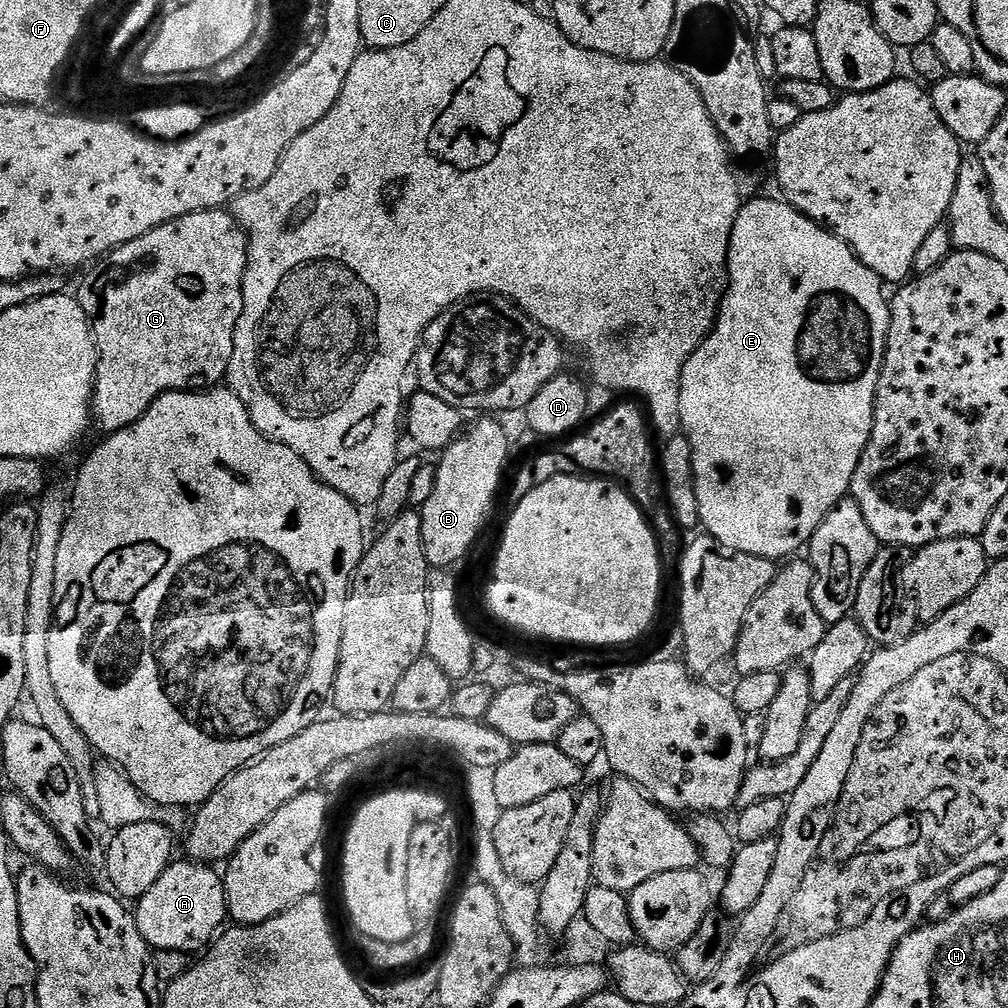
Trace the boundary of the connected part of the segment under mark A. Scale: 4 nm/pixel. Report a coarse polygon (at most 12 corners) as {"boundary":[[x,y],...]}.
{"boundary":[[169,864],[134,908],[153,950],[199,953],[225,927],[223,875]]}

